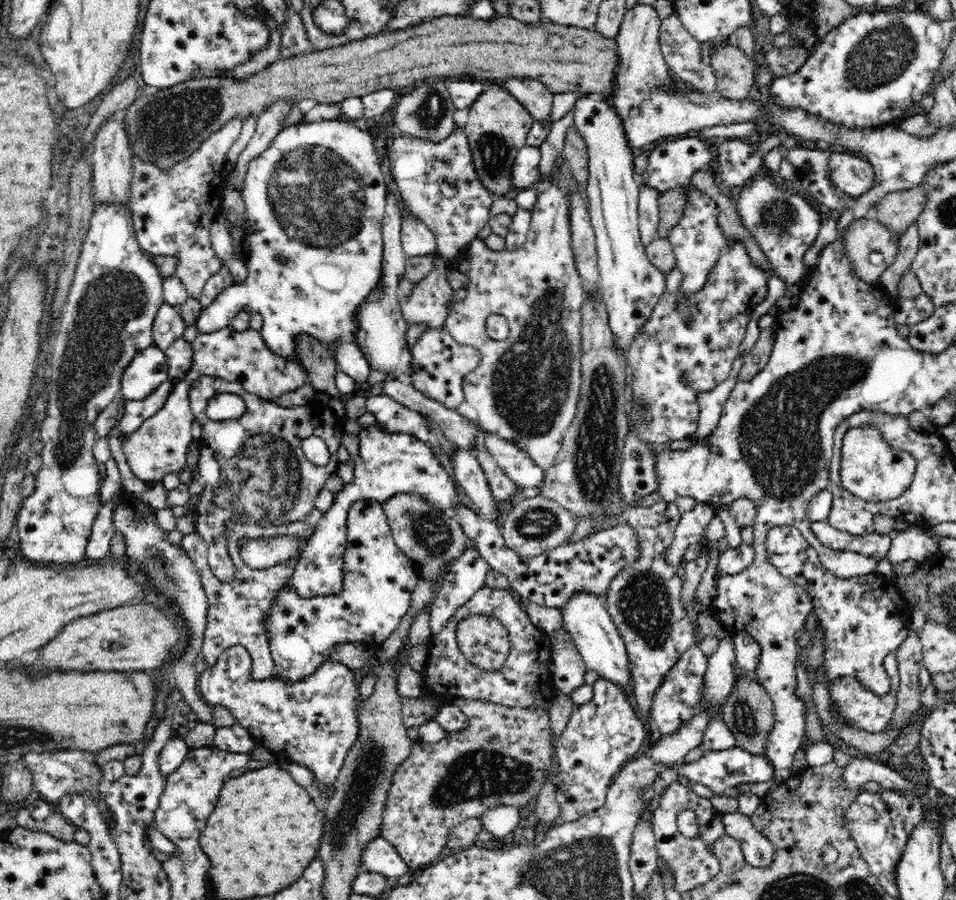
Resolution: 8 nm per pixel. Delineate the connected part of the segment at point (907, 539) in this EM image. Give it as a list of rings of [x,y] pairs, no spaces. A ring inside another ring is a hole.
[[[907,533],[896,535],[892,540],[890,551],[884,555],[884,561],[892,565],[899,563],[900,560],[914,559],[923,560],[932,557],[937,552],[936,543],[932,537],[926,533]]]

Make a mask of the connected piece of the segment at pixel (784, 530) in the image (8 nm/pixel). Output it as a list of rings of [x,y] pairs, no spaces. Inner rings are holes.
[[[796,526],[770,527],[765,535],[765,546],[769,562],[814,598],[814,610],[826,632],[826,658],[821,668],[826,672],[828,682],[834,684],[840,677],[856,675],[868,682],[875,694],[886,694],[890,681],[883,662],[907,637],[912,612],[894,579],[876,572],[836,578],[835,574],[826,572],[815,549]]]

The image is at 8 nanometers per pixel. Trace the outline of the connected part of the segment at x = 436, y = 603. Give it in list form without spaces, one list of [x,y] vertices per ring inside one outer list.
[[[471,543],[450,567],[431,604],[429,625],[432,635],[441,630],[457,607],[485,586],[484,579],[489,570],[489,564]]]

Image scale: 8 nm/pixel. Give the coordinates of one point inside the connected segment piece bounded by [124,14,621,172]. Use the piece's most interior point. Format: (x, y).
(166, 126)

